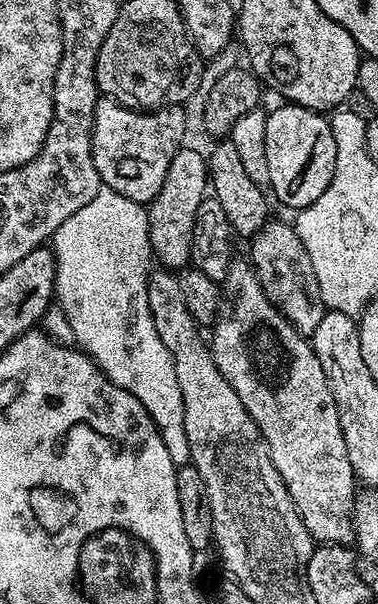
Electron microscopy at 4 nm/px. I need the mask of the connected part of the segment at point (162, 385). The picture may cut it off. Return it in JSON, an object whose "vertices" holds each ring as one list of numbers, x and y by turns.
{"vertices":[[101,188,85,208,73,212,53,236,55,255,54,301,58,309,65,312,69,328,73,328,74,345,96,362,110,382,120,386,125,392,137,396,149,412,153,424,165,440,169,460,176,468,190,463,189,440,185,440,185,400,181,400,181,388,177,388,175,361,161,344,157,328,153,328,153,316,149,316,149,294,147,275,153,269,153,255,146,209,140,203,129,200,112,190]]}

